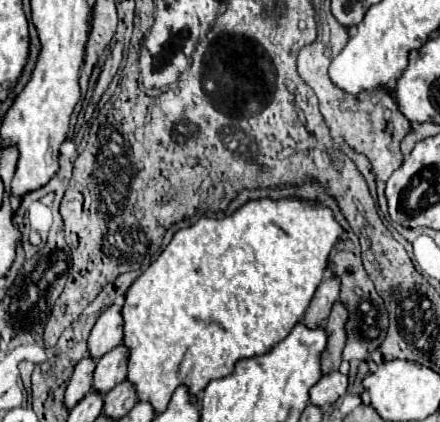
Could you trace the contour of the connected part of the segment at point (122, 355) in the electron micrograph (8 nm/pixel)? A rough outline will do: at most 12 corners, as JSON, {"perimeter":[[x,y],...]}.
{"perimeter":[[126,349],[96,361],[92,389],[106,395],[126,379]]}

